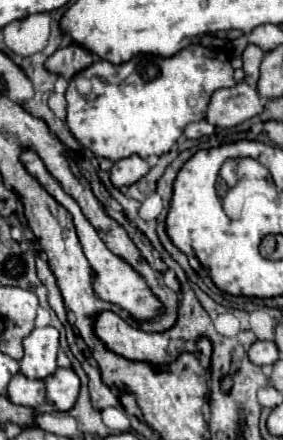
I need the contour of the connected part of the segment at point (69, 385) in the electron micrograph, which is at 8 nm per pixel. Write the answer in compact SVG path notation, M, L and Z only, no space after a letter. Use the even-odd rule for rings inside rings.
M58 367L50 377L44 379L46 383L46 401L56 411L70 411L78 399L80 379L72 369Z

